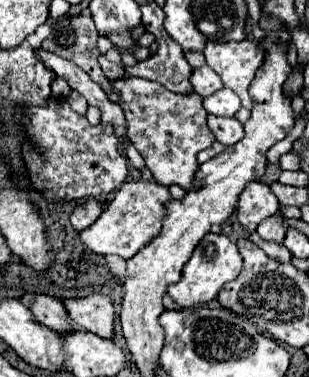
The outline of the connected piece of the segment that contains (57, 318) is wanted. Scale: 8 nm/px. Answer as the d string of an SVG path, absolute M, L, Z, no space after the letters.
M24 293L20 299L34 315L40 323L48 325L54 331L70 331L70 319L68 313L64 311L64 305L50 295L44 293Z

